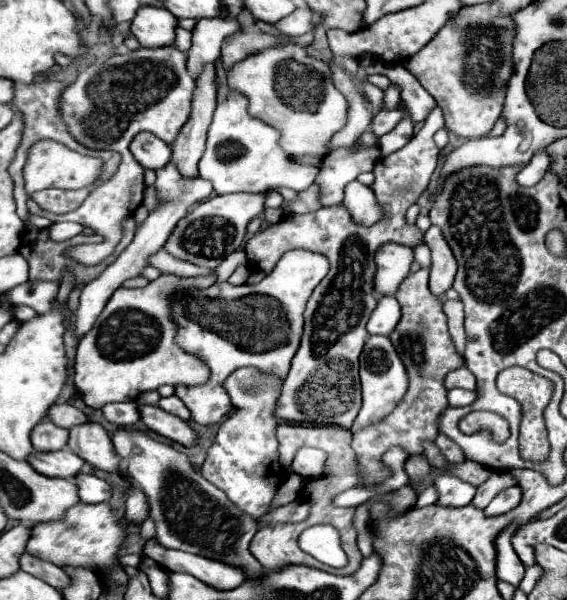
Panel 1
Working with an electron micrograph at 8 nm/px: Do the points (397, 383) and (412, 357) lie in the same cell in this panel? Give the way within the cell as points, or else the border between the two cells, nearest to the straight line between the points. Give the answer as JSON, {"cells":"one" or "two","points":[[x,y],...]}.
{"cells":"two","points":[[382,420],[394,412],[397,405],[406,396],[408,389],[408,375],[404,363],[401,361],[389,336]]}

